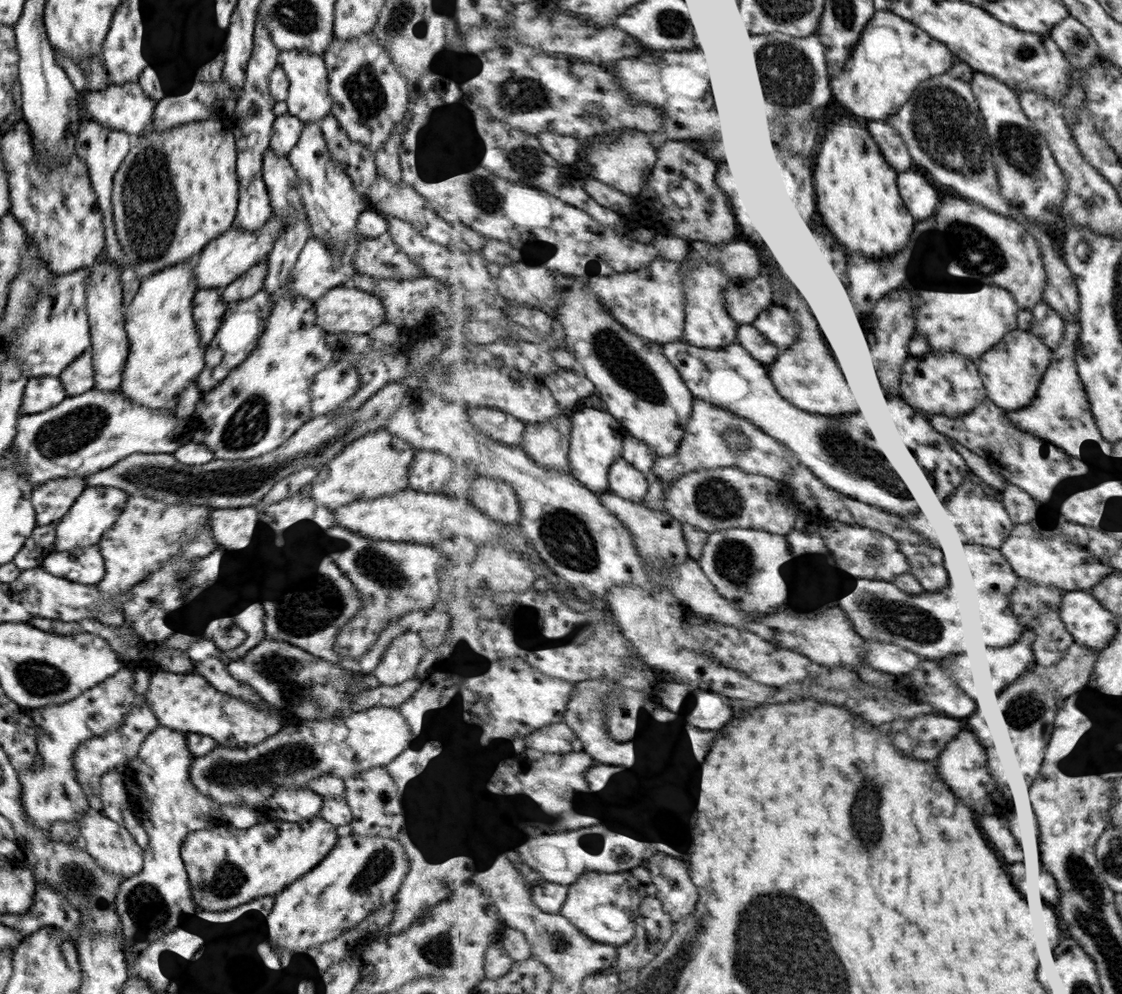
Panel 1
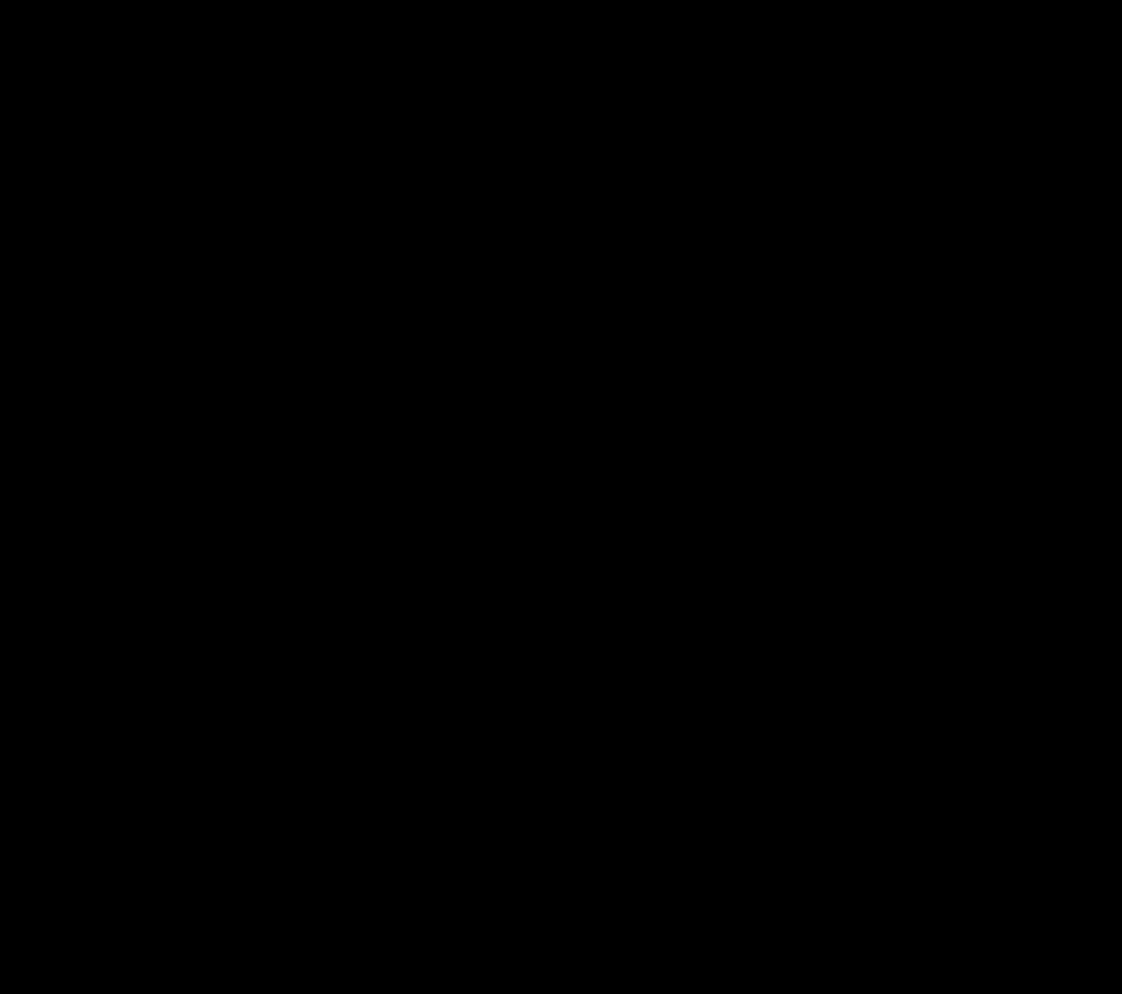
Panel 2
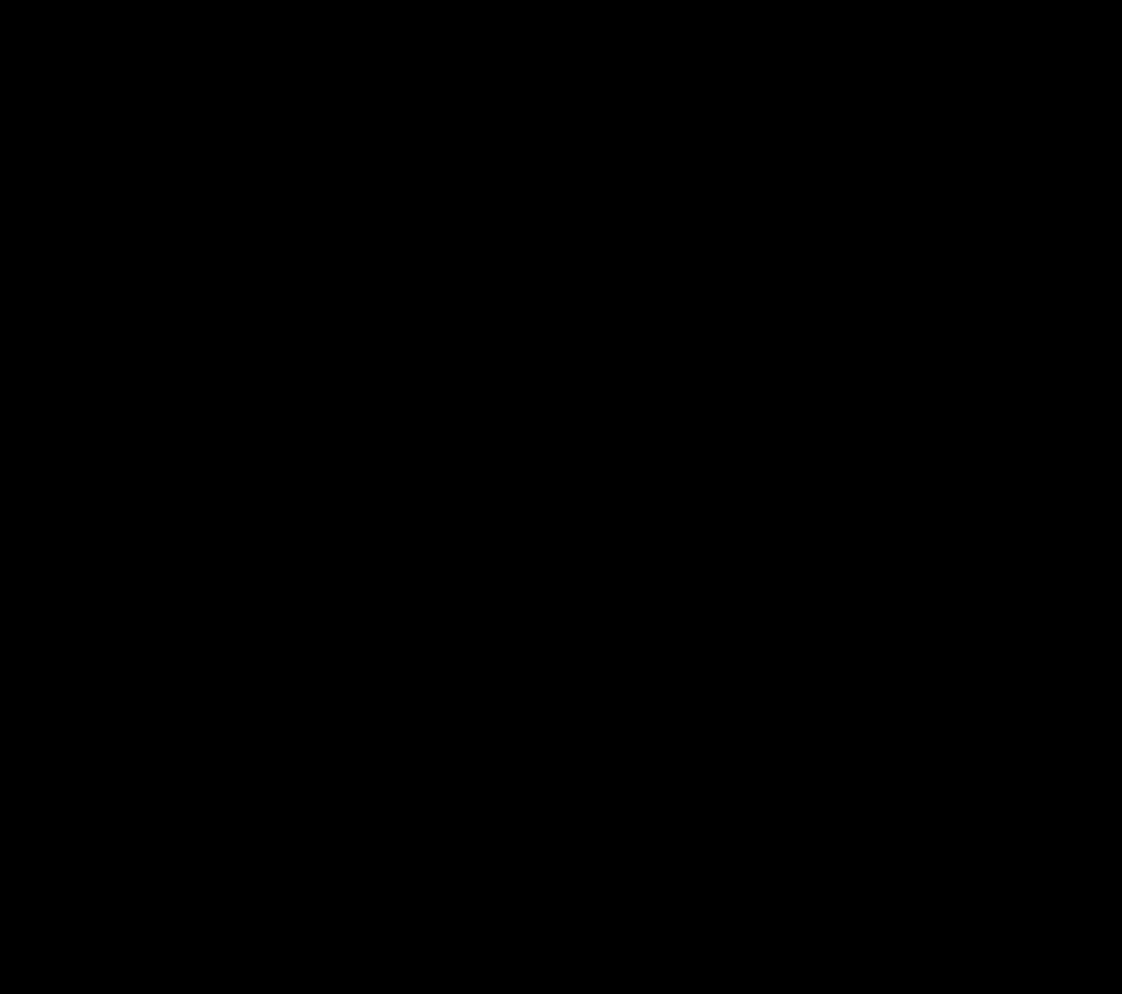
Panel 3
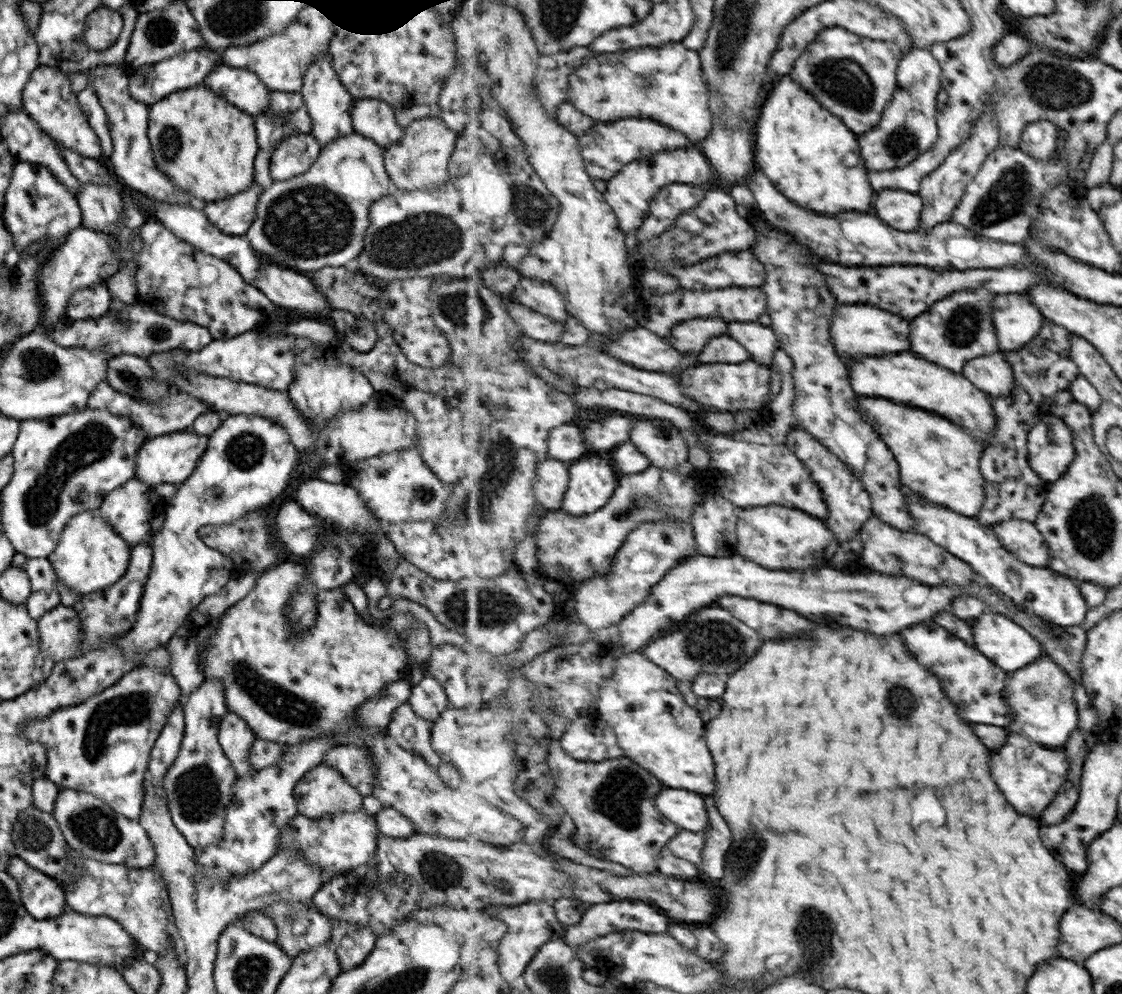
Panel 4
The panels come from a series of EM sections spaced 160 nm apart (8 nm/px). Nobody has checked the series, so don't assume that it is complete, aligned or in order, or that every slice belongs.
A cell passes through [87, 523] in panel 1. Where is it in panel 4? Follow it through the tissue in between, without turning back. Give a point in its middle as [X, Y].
[170, 458]

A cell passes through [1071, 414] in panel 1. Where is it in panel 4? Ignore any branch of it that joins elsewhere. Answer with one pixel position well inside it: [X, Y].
[1052, 449]

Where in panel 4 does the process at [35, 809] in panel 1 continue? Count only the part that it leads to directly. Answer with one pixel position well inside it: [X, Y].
[102, 747]

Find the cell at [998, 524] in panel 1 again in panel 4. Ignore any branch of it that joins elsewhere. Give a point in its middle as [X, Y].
[1023, 538]

